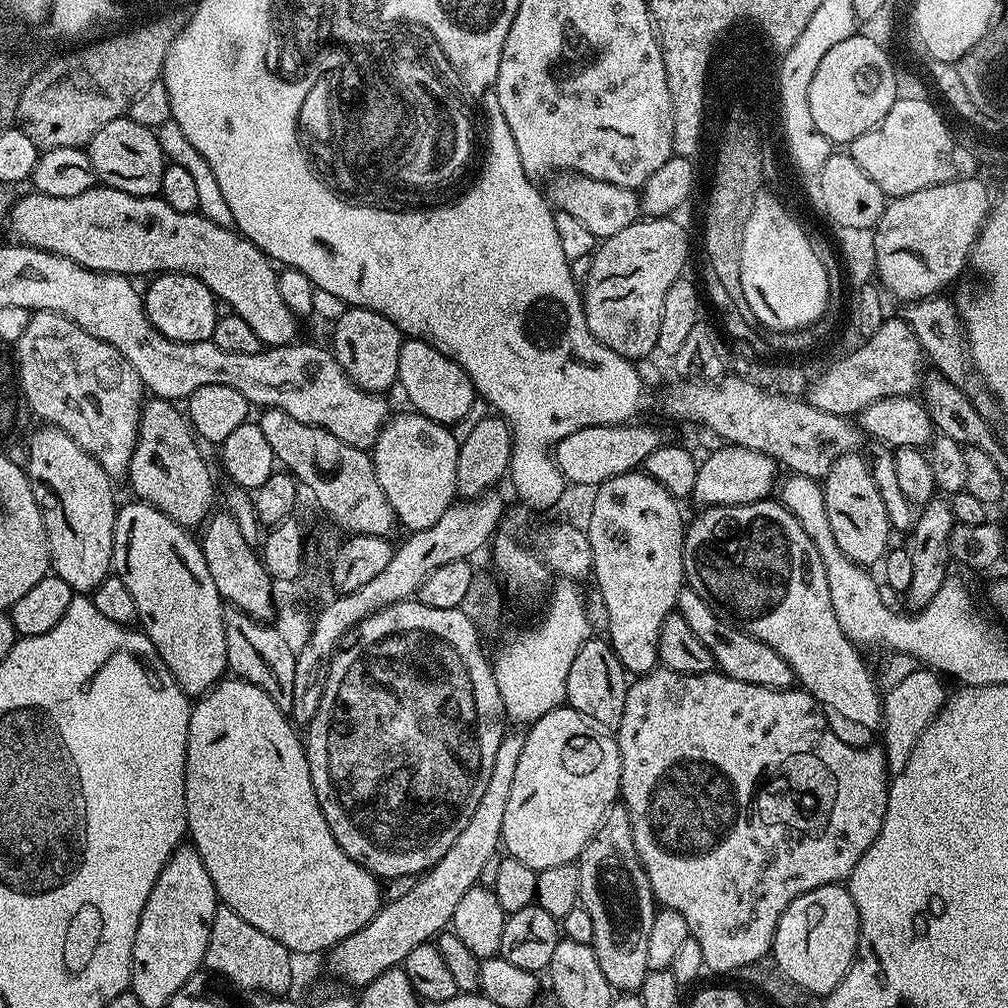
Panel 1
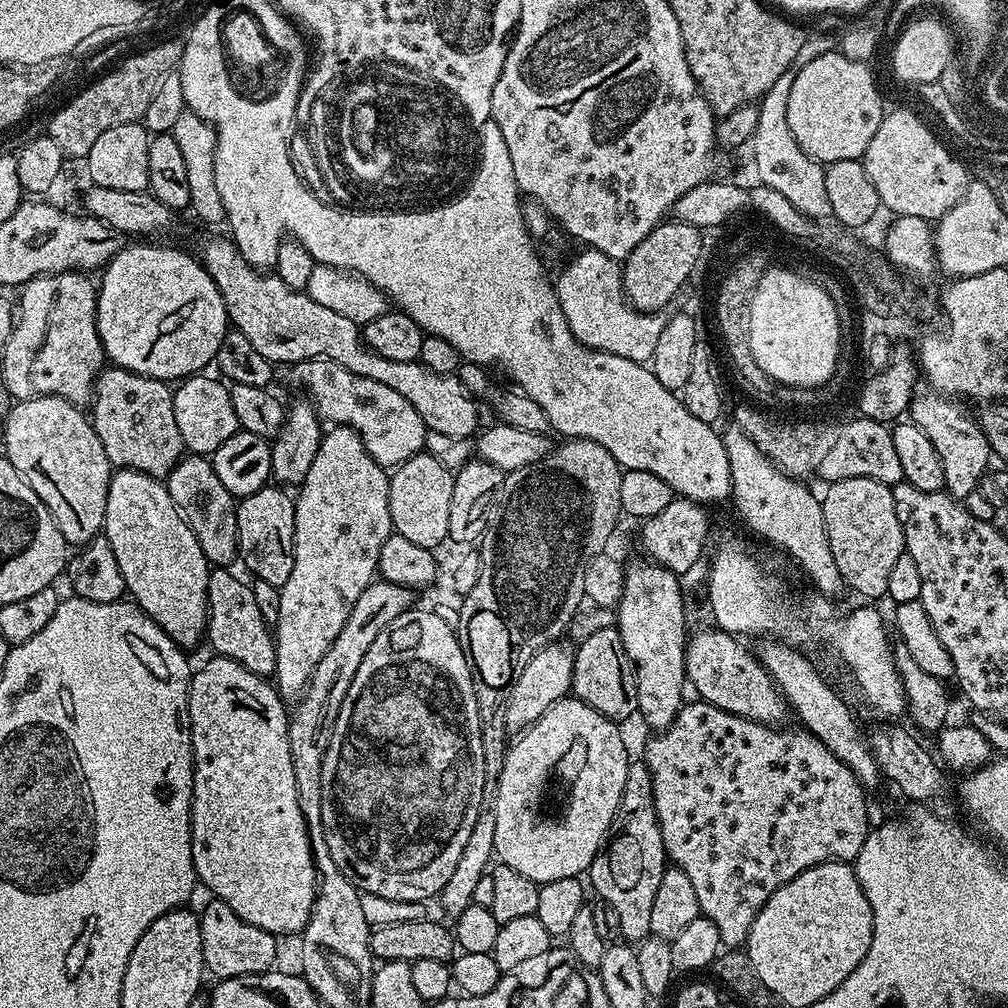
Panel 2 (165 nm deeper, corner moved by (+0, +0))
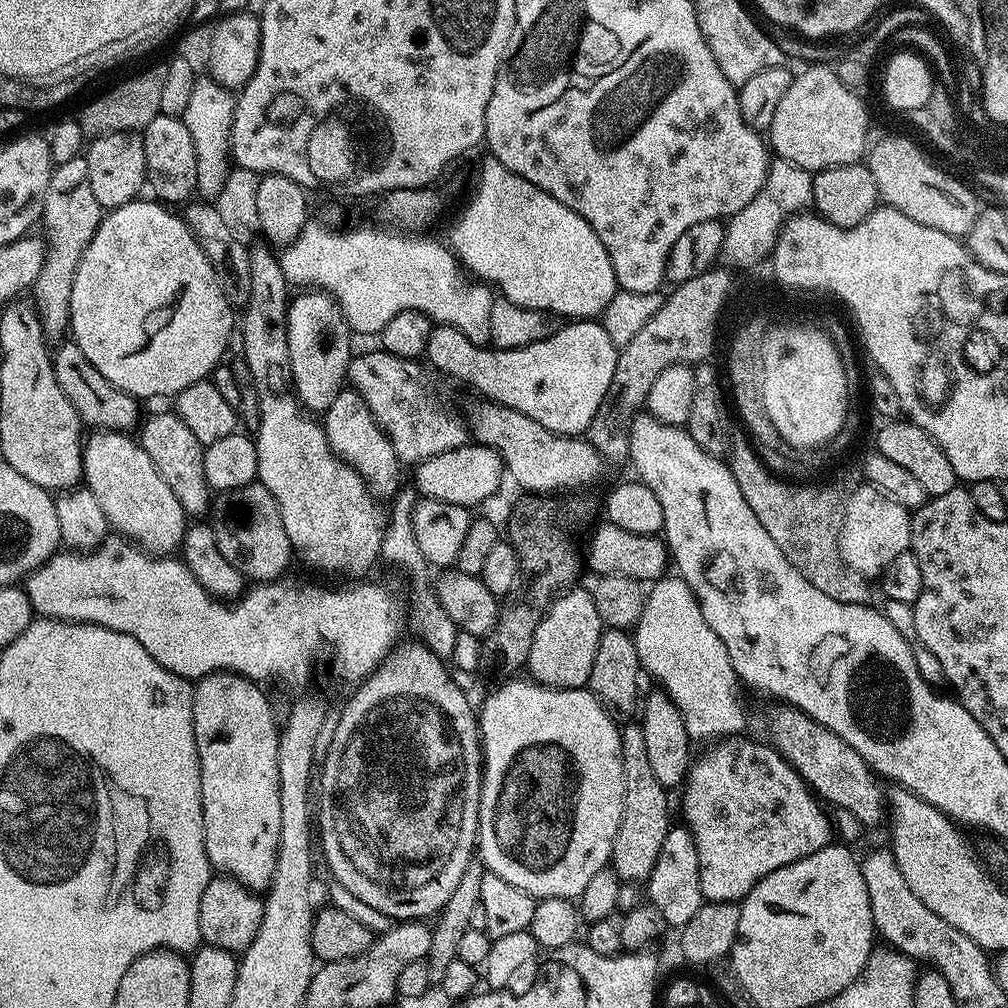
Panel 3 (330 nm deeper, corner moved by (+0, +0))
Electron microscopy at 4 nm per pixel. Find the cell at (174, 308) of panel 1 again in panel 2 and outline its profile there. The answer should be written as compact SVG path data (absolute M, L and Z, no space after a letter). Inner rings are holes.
M156 242L136 243L140 244L132 244L129 248L128 245L121 247L120 251L116 253L116 257L103 269L102 275L104 275L104 277L98 280L98 291L96 294L96 325L98 326L100 341L104 347L105 357L107 357L115 367L124 368L127 372L136 372L139 376L149 376L155 380L165 382L179 382L189 376L203 373L205 369L207 369L204 367L206 367L207 364L209 367L209 365L215 361L218 346L222 346L222 338L230 330L228 311L224 305L222 294L214 282L214 278L210 278L210 274L193 253L191 256L190 253L183 252L180 248L163 248L160 244L152 244Z

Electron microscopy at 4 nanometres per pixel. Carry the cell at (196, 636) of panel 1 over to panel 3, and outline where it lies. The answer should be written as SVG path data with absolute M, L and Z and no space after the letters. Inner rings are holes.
M96 430L84 442L83 483L98 498L109 525L145 552L172 554L179 549L186 517L174 490L162 482L162 474L150 462L150 454L127 431Z

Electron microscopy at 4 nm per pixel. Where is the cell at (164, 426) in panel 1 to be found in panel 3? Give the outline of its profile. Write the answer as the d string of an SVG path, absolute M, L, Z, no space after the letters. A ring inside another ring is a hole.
M75 342L67 343L60 344L57 348L55 345L52 357L54 378L58 378L58 386L62 386L62 394L66 394L66 398L70 398L74 410L78 410L81 421L92 430L119 432L135 429L142 420L142 415L140 416L141 401L135 396L118 390L110 382L106 382L106 378L102 378L102 374L98 374L98 370L94 370L94 366L90 366L90 358L86 358L86 354L82 354L82 350L78 350Z

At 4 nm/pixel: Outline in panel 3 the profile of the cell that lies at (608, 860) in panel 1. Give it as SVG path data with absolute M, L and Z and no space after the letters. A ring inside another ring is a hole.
M640 723L623 725L620 728L620 741L624 771L624 809L618 834L614 838L610 867L620 875L621 881L644 882L654 870L654 862L658 862L658 850L662 850L662 842L666 839L670 827L668 821L670 792L662 786L662 782L658 782L658 778L654 778Z

